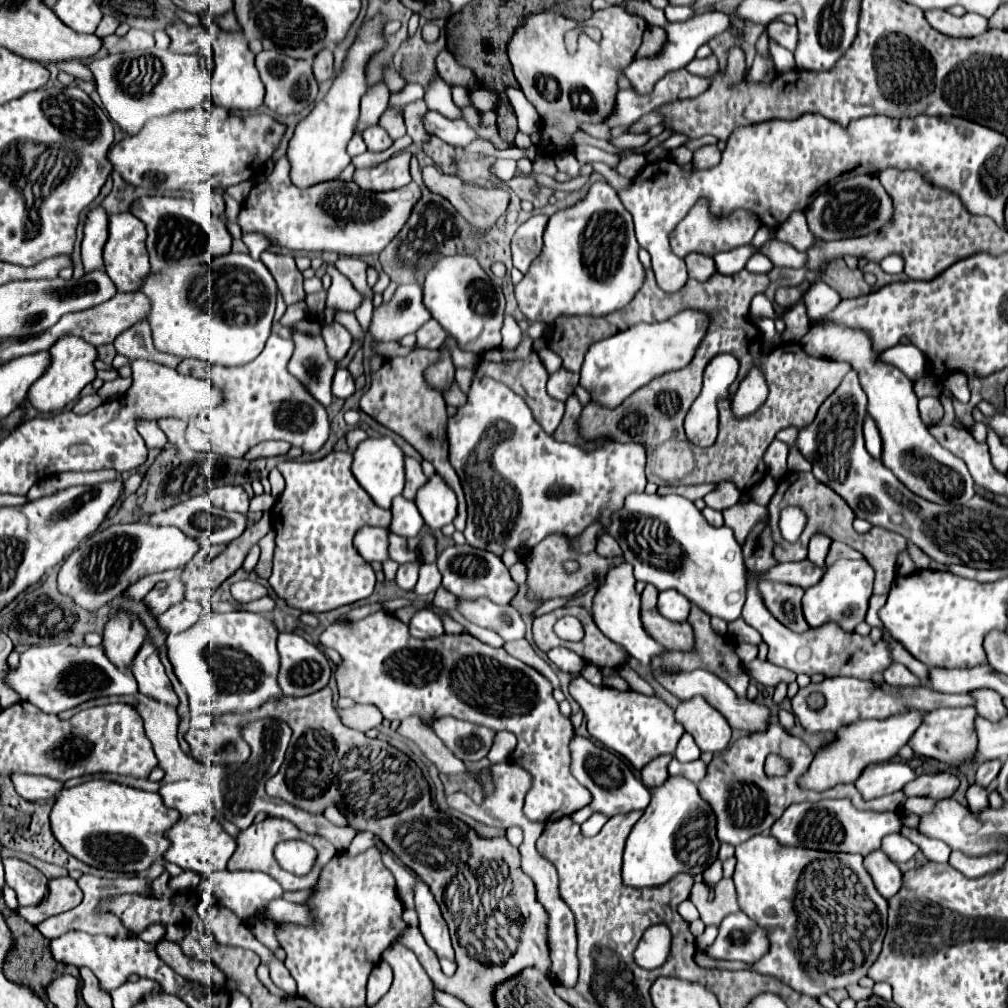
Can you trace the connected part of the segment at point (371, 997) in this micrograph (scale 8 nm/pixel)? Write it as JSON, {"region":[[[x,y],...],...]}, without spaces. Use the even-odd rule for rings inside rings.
{"region":[[[380,961],[371,976],[368,978],[366,988],[366,1002],[367,1006],[373,1006],[383,994],[386,994],[393,981],[393,972],[389,964],[385,961]]]}

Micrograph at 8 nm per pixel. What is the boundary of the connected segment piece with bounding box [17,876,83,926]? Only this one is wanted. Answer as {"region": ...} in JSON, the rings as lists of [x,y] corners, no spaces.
{"region":[[[69,876],[53,878],[47,882],[47,896],[35,906],[17,906],[17,914],[25,918],[29,924],[37,926],[39,922],[55,914],[61,914],[79,906],[81,900],[83,900],[83,892],[79,890],[73,878]]]}

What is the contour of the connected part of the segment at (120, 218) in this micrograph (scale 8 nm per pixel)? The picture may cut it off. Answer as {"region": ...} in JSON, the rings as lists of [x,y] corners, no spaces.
{"region":[[[129,212],[113,214],[109,218],[109,240],[103,250],[103,260],[105,260],[105,272],[115,284],[117,292],[139,292],[143,280],[151,274],[145,250],[145,236],[147,236],[145,226],[133,214]]]}

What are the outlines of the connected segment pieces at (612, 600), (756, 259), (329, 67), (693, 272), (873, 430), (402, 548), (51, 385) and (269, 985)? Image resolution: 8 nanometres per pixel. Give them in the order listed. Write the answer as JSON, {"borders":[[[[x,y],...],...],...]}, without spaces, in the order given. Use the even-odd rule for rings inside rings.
{"borders":[[[[623,562],[609,568],[609,572],[605,572],[601,586],[597,588],[597,594],[593,598],[593,620],[597,624],[597,628],[613,642],[621,644],[633,658],[637,658],[643,666],[651,668],[651,658],[655,654],[661,654],[665,648],[661,644],[657,644],[643,628],[641,624],[641,616],[639,616],[639,604],[641,598],[635,592],[635,578],[633,578],[633,568]]],[[[755,252],[751,258],[749,258],[749,262],[747,262],[747,266],[745,266],[747,270],[751,270],[751,272],[761,272],[761,274],[767,274],[771,268],[773,268],[773,264],[771,264],[771,260],[767,258],[767,256],[763,256],[761,252]]],[[[321,50],[313,58],[313,74],[317,82],[325,82],[327,78],[333,76],[333,52],[331,50]]],[[[691,254],[691,256],[685,258],[685,262],[687,262],[687,270],[689,270],[689,276],[691,276],[691,278],[701,278],[701,280],[705,280],[705,278],[709,278],[711,272],[715,270],[715,262],[713,262],[713,258],[709,258],[709,256]]],[[[867,416],[863,432],[865,432],[865,446],[867,446],[869,454],[873,458],[881,458],[881,436],[879,436],[877,424],[875,424],[875,420],[871,416]]],[[[389,532],[389,556],[399,564],[405,564],[409,560],[419,560],[419,556],[415,552],[407,550],[407,540],[393,532]]],[[[65,334],[61,336],[51,348],[49,348],[49,356],[51,362],[45,370],[45,374],[29,388],[27,400],[39,408],[41,412],[55,412],[55,410],[63,410],[69,402],[73,402],[79,392],[95,380],[97,370],[95,370],[95,360],[99,358],[99,352],[95,346],[87,344],[83,338],[73,336],[73,334]]],[[[259,966],[257,968],[257,978],[263,982],[263,986],[271,992],[271,994],[275,994],[275,996],[279,996],[279,998],[287,998],[287,994],[281,990],[281,988],[277,988],[275,984],[273,984],[273,980],[271,980],[271,976],[269,976],[269,968],[267,966]]]]}

